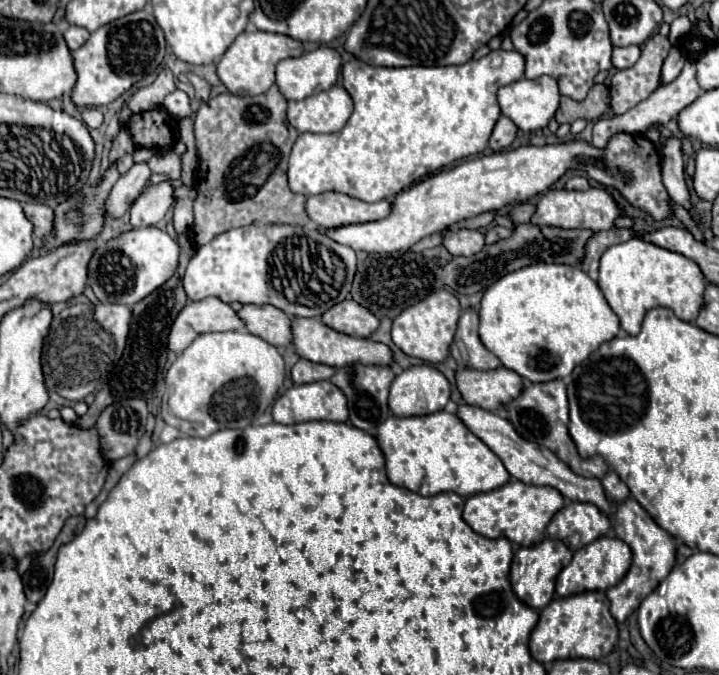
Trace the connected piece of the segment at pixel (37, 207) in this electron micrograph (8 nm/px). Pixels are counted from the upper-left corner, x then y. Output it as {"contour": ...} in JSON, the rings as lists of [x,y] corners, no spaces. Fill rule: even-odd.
{"contour":[[[25,203],[23,211],[27,215],[27,219],[33,223],[33,235],[37,241],[45,239],[45,235],[51,231],[53,227],[53,209],[41,203]]]}

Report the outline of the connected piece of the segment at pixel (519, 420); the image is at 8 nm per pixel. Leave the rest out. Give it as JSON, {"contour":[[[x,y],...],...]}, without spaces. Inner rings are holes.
{"contour":[[[561,379],[555,381],[547,381],[547,383],[525,383],[523,393],[515,399],[511,399],[505,405],[507,411],[507,419],[513,423],[515,431],[533,443],[539,443],[547,449],[551,449],[561,461],[565,461],[577,475],[585,475],[585,477],[597,477],[601,479],[601,473],[607,471],[607,463],[595,455],[595,457],[587,457],[583,459],[577,451],[575,445],[569,437],[569,405],[567,398],[566,385]]]}

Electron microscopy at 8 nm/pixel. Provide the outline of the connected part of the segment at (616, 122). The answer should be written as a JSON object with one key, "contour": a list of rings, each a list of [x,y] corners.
{"contour":[[[687,57],[681,75],[679,75],[675,81],[657,87],[657,89],[649,95],[649,99],[637,103],[637,107],[629,109],[625,115],[615,115],[615,117],[603,117],[603,119],[599,119],[599,121],[595,123],[595,127],[593,127],[593,147],[605,149],[607,143],[609,143],[609,139],[611,139],[613,135],[617,135],[617,133],[627,133],[627,131],[629,131],[631,135],[643,135],[653,123],[667,123],[669,119],[677,117],[677,113],[679,113],[681,109],[685,109],[687,105],[691,105],[701,93],[703,93],[703,89],[699,87],[697,77],[695,77],[695,61],[693,61],[691,57]]]}

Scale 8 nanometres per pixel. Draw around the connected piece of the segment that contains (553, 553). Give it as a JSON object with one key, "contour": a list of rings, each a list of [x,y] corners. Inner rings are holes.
{"contour":[[[545,537],[543,541],[531,545],[531,547],[521,547],[513,561],[511,561],[511,585],[515,595],[529,607],[533,609],[541,609],[545,607],[545,603],[549,603],[555,597],[555,579],[559,575],[559,571],[571,561],[571,551],[565,543],[561,543],[559,539],[549,539]]]}

